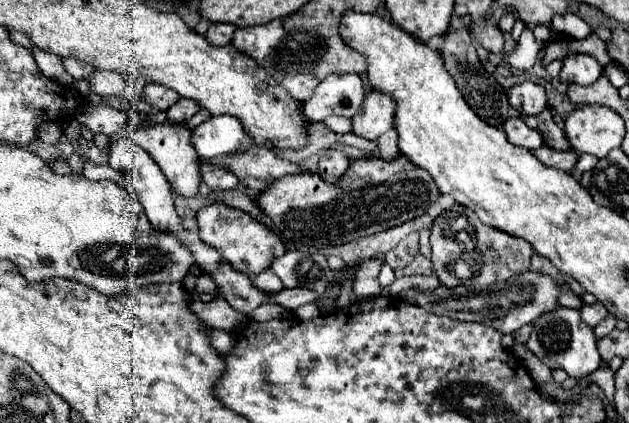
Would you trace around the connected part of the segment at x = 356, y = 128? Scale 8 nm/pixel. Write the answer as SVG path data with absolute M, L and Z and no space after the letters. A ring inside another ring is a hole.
M370 91L360 111L352 117L352 133L376 141L382 133L394 129L394 101L390 95Z

